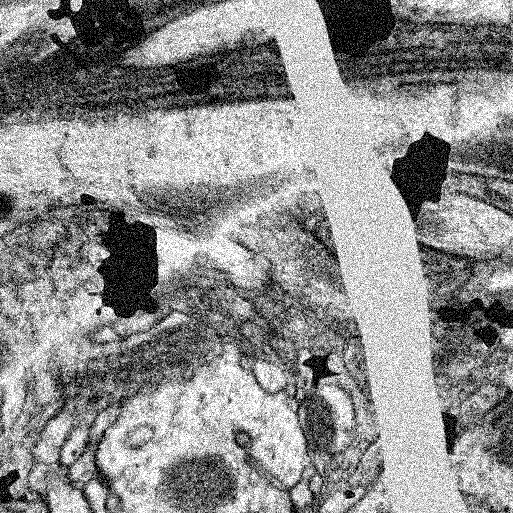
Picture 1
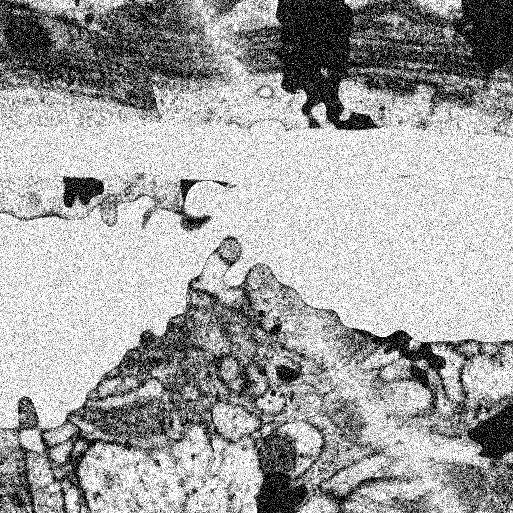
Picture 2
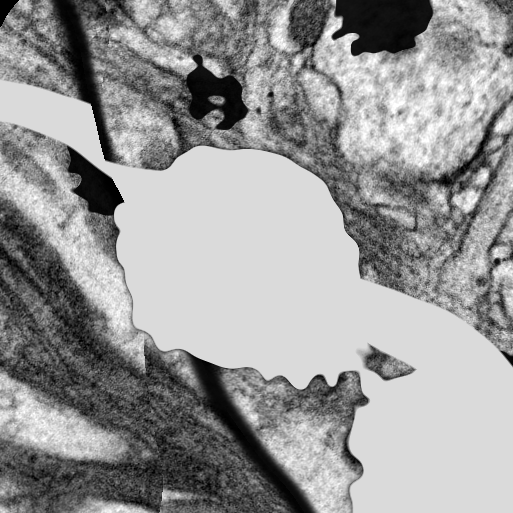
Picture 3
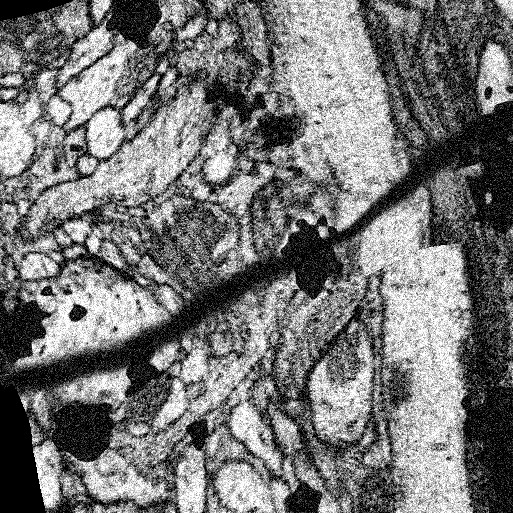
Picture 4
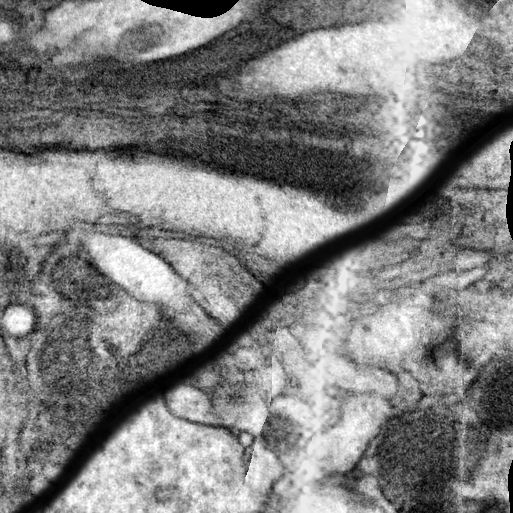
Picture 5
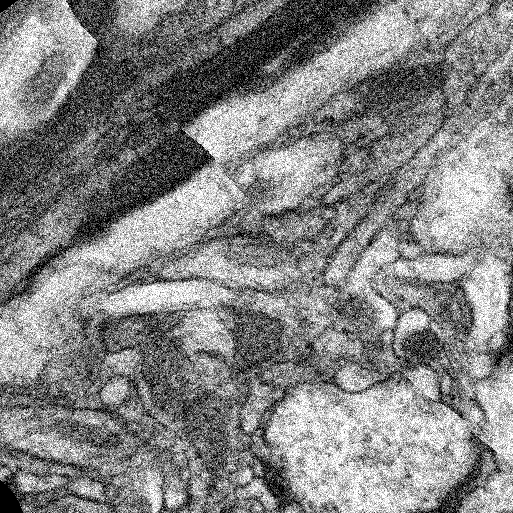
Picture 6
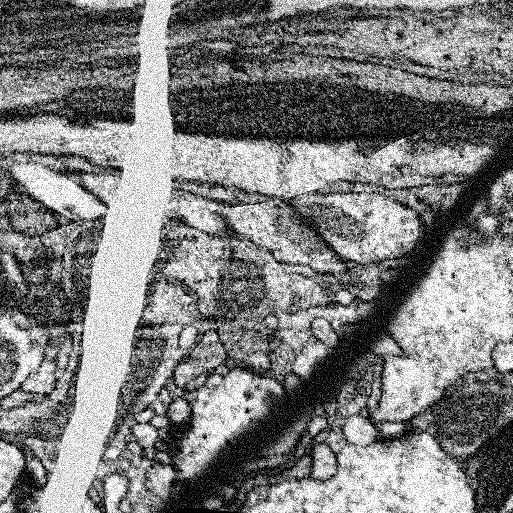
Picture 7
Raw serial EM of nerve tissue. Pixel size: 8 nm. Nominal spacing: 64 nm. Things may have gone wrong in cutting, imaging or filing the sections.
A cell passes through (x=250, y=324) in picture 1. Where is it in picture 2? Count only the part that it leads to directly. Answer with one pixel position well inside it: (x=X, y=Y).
(x=229, y=369)

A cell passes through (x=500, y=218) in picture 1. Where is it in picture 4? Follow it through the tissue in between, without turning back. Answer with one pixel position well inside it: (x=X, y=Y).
(x=339, y=389)

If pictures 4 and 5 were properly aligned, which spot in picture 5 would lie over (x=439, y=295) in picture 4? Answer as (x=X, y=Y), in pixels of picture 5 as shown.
(x=278, y=211)

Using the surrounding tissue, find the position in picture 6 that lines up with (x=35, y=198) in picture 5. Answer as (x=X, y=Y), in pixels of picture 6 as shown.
(x=57, y=311)

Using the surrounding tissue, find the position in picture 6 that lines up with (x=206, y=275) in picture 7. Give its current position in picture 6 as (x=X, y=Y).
(x=219, y=336)

